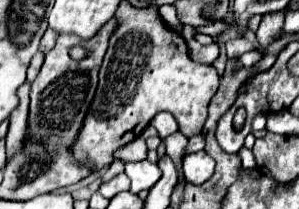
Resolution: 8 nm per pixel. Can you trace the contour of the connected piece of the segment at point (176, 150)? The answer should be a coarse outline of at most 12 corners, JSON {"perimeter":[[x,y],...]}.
{"perimeter":[[180,131],[164,141],[166,154],[173,159],[179,171],[179,181],[184,182],[181,162],[188,138]]}

